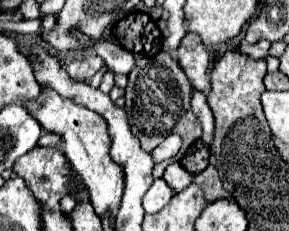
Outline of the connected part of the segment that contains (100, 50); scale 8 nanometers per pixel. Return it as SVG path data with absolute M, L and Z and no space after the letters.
M98 40L92 44L92 48L96 50L96 54L104 60L104 64L114 72L114 74L128 74L136 62L134 62L134 54L124 50L122 46L116 46L112 42L106 40Z

